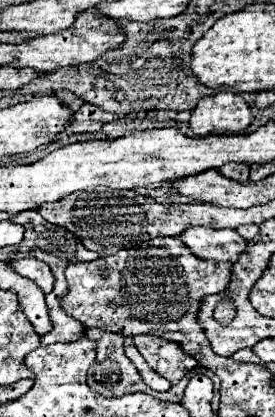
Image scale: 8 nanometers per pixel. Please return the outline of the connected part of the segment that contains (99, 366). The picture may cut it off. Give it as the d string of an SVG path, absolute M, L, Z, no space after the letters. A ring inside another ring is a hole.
M102 332L96 344L96 360L88 368L88 386L106 398L136 392L144 382L124 354L124 338L116 332Z

